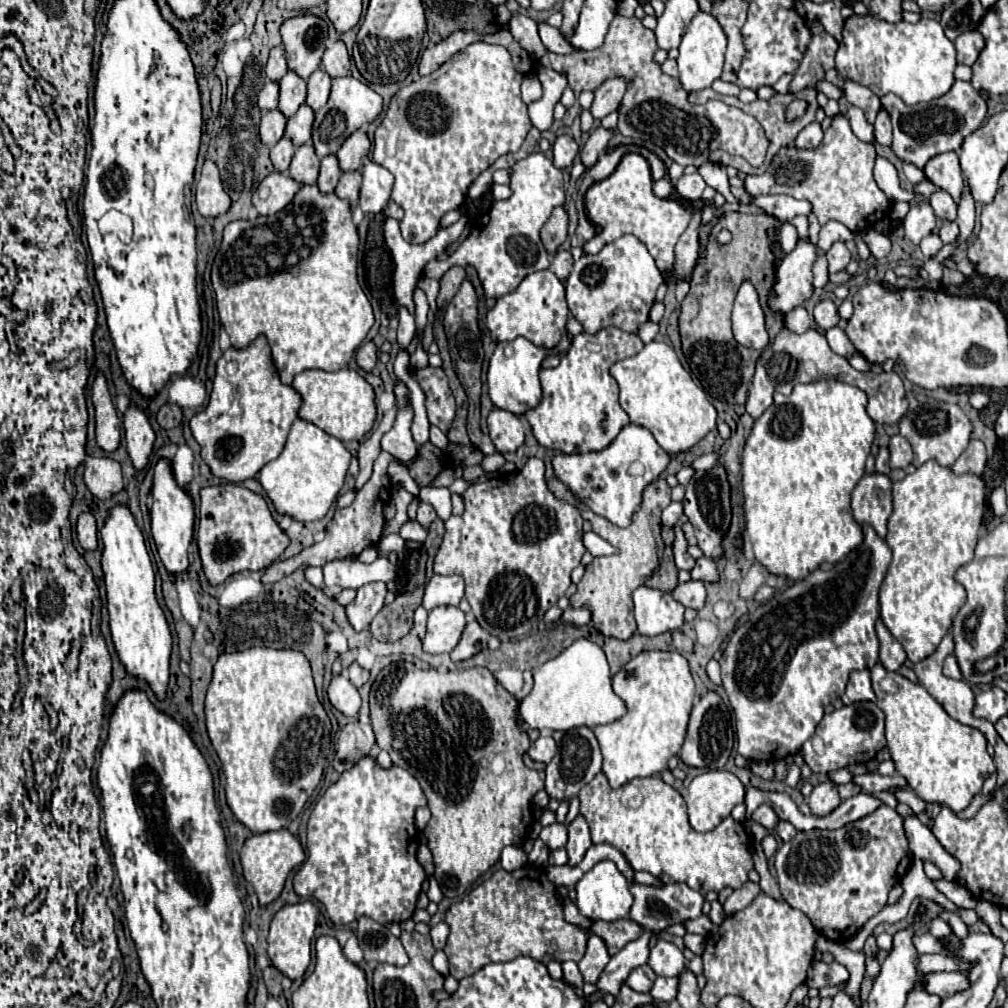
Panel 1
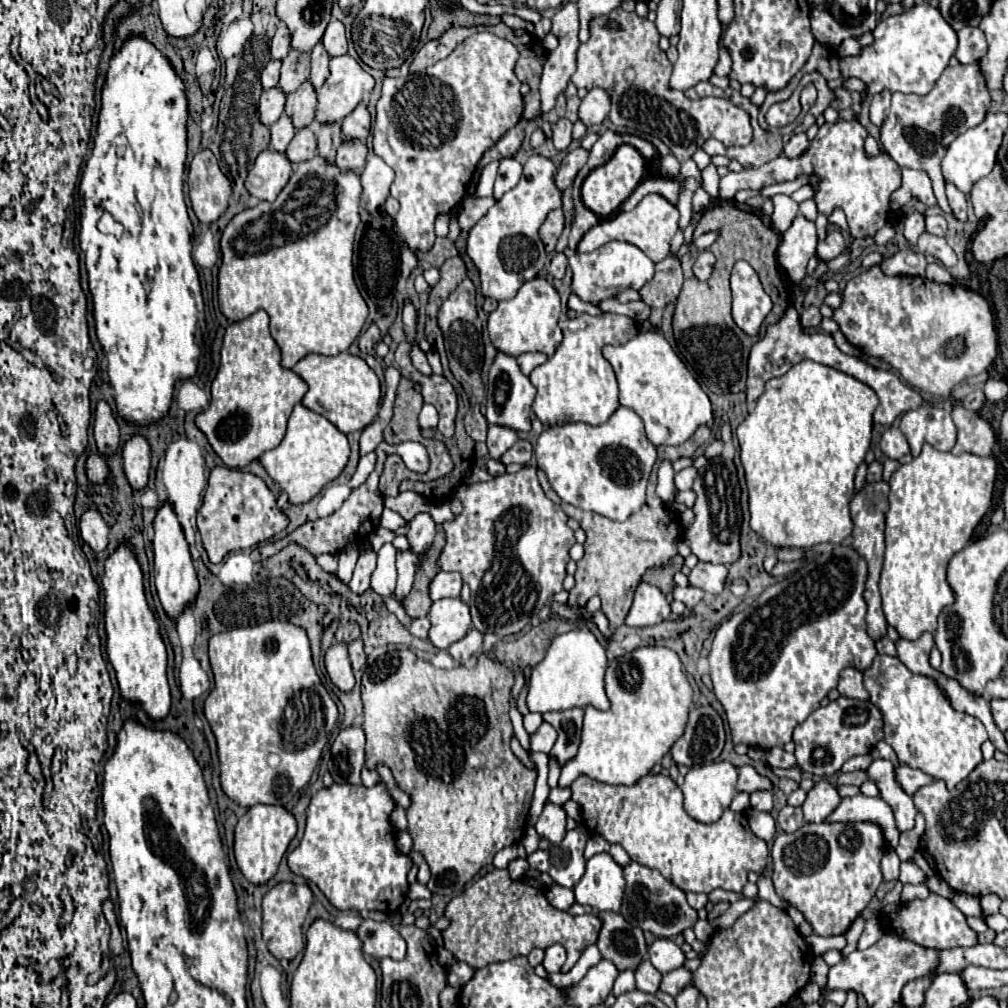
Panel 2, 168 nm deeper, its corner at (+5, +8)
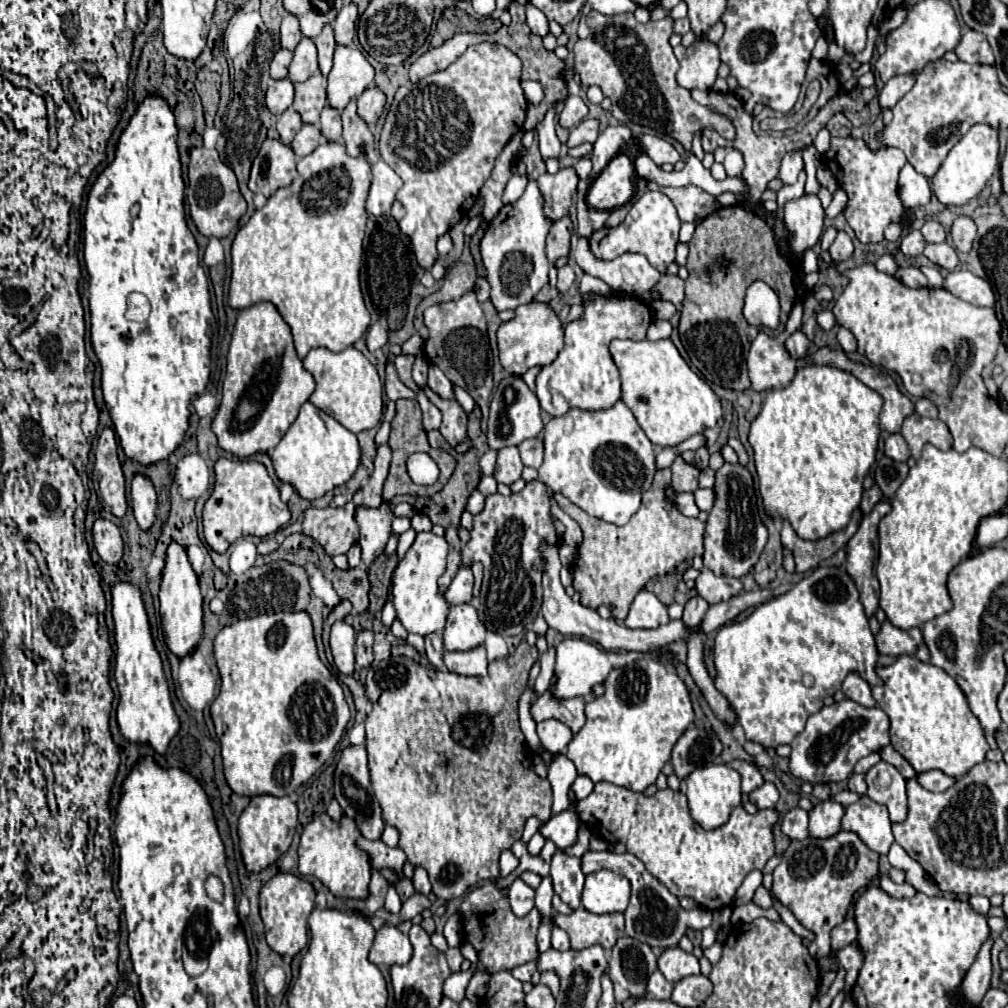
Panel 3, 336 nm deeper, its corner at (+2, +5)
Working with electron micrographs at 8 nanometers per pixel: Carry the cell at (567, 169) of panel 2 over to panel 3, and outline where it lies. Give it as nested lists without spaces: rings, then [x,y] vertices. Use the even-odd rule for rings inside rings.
[[[564,168],[558,174],[544,174],[538,180],[540,194],[544,194],[544,214],[548,220],[560,220],[568,214],[572,206],[572,196],[576,192],[578,176],[574,168]]]

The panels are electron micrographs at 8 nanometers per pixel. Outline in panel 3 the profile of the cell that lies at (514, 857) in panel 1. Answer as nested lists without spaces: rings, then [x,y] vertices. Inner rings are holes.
[[[516,878],[514,884],[508,888],[510,906],[518,918],[526,916],[534,908],[534,896],[536,896],[536,892],[530,886],[526,886],[520,878]]]

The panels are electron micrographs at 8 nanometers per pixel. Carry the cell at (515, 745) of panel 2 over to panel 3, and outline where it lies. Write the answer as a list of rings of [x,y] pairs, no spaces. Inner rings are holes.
[[[560,812],[552,816],[542,826],[544,838],[550,838],[558,848],[568,848],[576,844],[578,838],[578,814],[576,812]]]

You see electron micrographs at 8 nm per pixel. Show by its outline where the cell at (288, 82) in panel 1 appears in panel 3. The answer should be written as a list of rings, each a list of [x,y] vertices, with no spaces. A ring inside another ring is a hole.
[[[302,38],[294,50],[294,58],[288,70],[288,78],[292,82],[304,82],[314,72],[318,72],[318,54],[312,38]]]

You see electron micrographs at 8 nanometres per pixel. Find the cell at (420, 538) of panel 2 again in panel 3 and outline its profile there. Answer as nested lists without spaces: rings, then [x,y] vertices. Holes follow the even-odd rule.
[[[418,532],[414,544],[392,572],[392,602],[396,608],[396,618],[402,622],[408,634],[428,636],[432,632],[444,632],[450,604],[438,588],[438,578],[446,570],[446,556],[448,544],[444,538],[436,536],[434,532]]]

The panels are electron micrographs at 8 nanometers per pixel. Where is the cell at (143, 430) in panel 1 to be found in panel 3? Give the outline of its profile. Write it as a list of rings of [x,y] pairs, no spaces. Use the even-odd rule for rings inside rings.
[[[136,476],[132,482],[132,510],[138,526],[142,530],[150,530],[156,522],[156,492],[148,478]]]

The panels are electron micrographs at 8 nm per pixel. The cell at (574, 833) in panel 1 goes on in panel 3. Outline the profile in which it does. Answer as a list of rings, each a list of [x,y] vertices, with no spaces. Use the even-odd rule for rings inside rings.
[[[558,850],[552,858],[552,882],[554,882],[554,892],[572,906],[574,910],[580,908],[580,896],[582,896],[582,886],[584,886],[584,874],[580,870],[580,858],[566,856],[562,850]]]

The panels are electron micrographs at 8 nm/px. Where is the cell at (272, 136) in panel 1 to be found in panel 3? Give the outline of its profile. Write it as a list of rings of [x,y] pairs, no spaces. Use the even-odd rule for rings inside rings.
[[[290,78],[282,80],[270,80],[268,92],[266,92],[266,106],[272,114],[282,114],[286,108],[290,108],[294,102],[294,84]]]

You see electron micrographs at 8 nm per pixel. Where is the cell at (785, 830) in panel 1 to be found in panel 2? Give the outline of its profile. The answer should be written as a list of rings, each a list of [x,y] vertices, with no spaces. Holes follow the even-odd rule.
[[[785,805],[785,807],[779,811],[777,823],[779,823],[781,831],[785,831],[785,833],[793,833],[793,831],[797,831],[797,829],[805,823],[801,807],[789,807],[789,805]]]

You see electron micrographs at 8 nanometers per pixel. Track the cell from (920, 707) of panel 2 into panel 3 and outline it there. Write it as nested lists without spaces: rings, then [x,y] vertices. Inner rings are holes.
[[[900,656],[894,664],[878,668],[884,686],[872,688],[878,706],[890,716],[892,746],[914,766],[914,770],[942,770],[960,778],[972,766],[984,762],[990,750],[978,718],[972,714],[968,700],[956,680],[938,666],[922,662],[914,656]]]

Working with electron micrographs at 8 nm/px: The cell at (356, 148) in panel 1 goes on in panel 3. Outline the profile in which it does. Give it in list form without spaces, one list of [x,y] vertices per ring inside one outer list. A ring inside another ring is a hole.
[[[368,86],[368,90],[364,90],[364,94],[358,96],[358,114],[370,124],[376,122],[380,118],[380,112],[384,110],[386,104],[386,94],[376,86]]]

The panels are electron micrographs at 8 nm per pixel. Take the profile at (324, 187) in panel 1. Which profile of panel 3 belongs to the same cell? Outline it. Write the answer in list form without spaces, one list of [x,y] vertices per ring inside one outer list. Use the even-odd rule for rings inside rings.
[[[324,106],[320,116],[320,130],[326,140],[338,142],[342,138],[342,124],[340,124],[340,112],[332,106]]]

